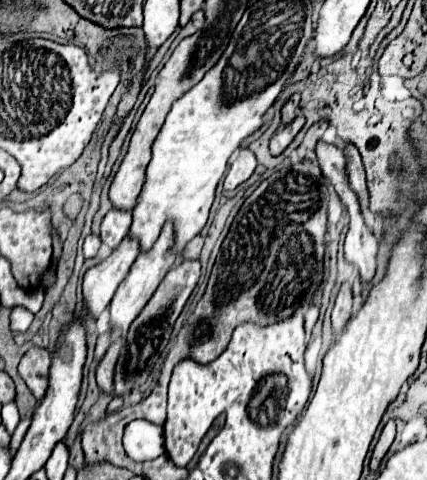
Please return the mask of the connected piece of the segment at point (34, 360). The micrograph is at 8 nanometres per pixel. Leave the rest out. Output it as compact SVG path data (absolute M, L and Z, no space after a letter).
M32 347L24 353L18 373L26 381L28 389L40 401L48 389L48 371L50 371L50 353L42 347Z

